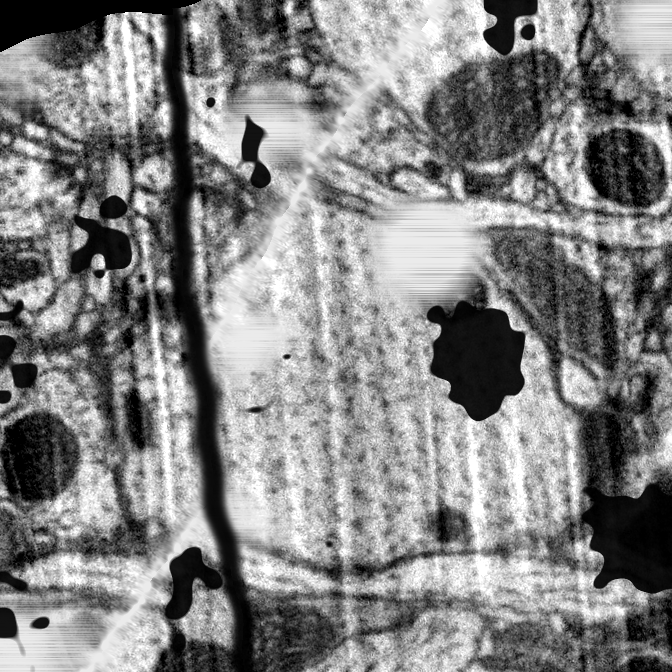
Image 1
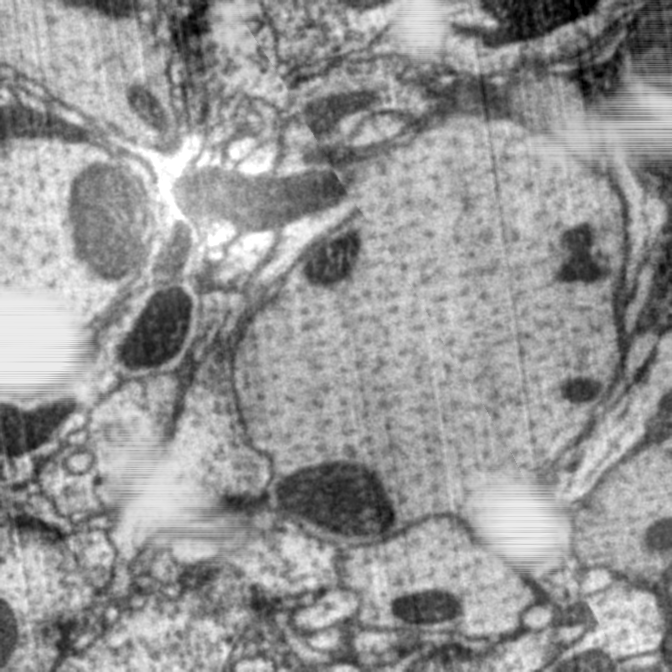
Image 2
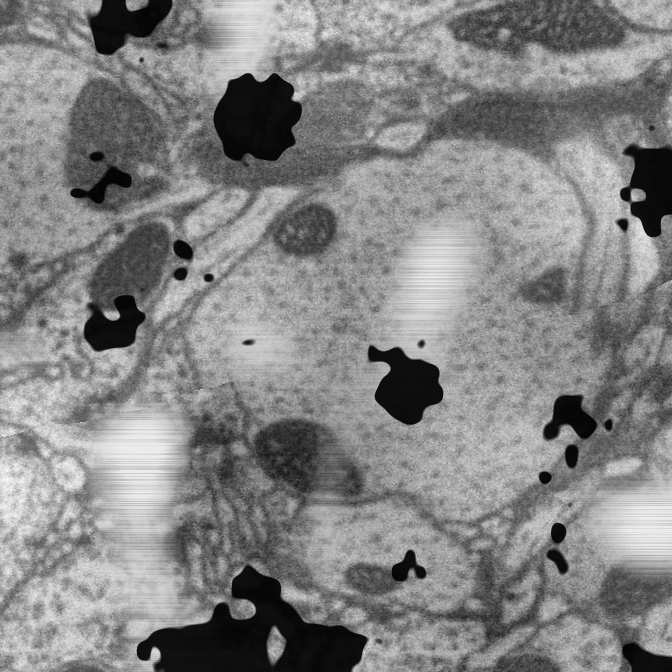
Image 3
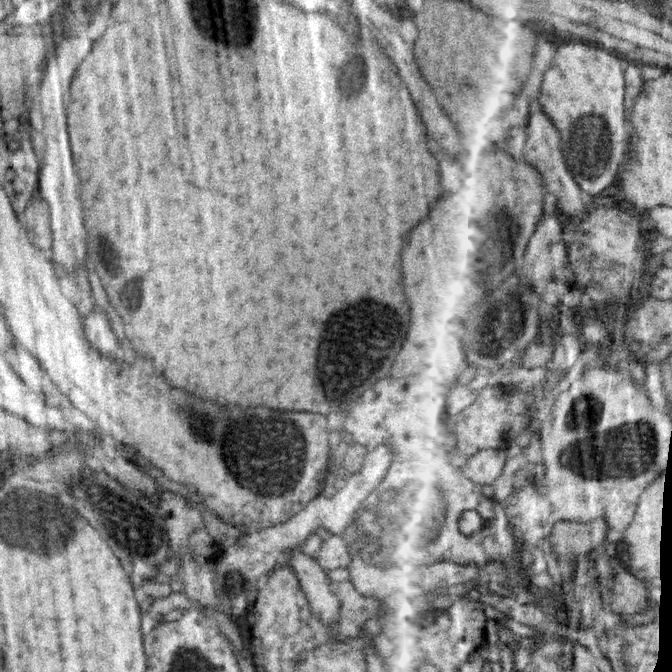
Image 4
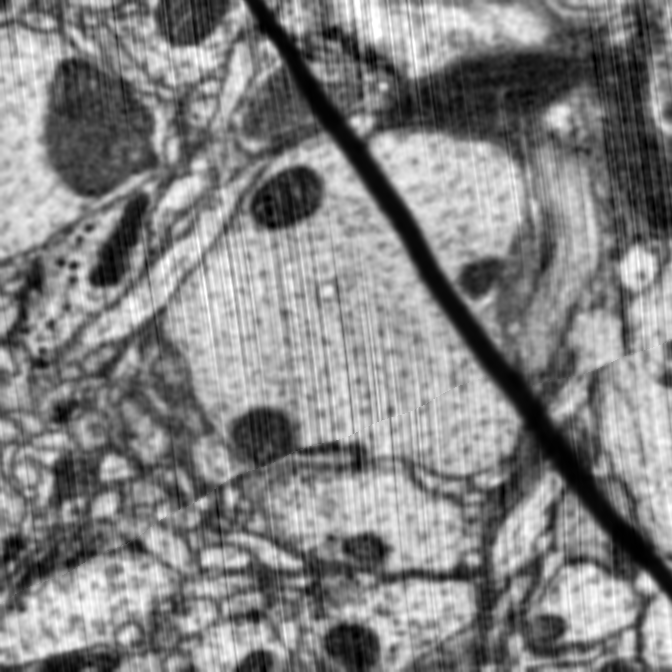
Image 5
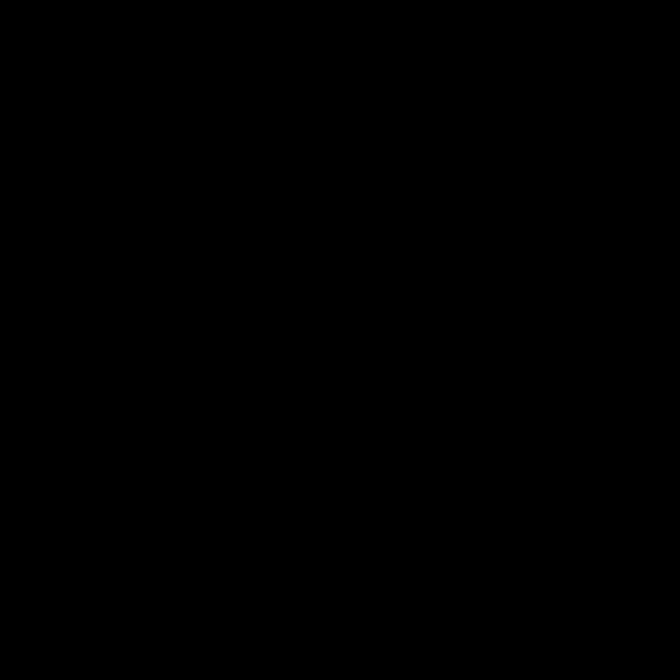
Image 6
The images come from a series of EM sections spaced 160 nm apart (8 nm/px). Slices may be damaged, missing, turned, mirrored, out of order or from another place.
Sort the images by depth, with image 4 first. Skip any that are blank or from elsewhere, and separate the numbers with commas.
4, 2, 3, 5, 1

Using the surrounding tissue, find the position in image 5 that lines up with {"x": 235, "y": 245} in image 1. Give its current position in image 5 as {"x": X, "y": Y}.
{"x": 158, "y": 383}

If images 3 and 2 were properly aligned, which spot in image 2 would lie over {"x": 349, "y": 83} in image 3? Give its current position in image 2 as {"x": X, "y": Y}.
{"x": 319, "y": 88}

